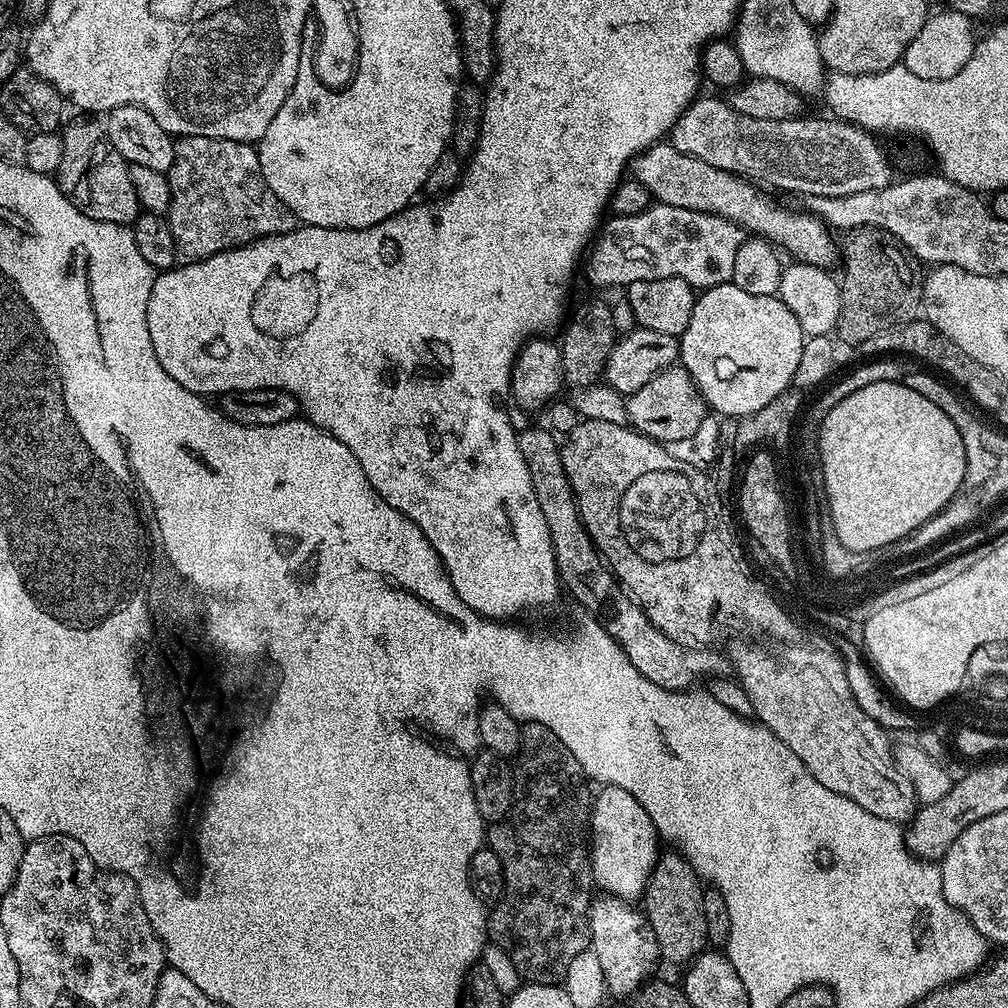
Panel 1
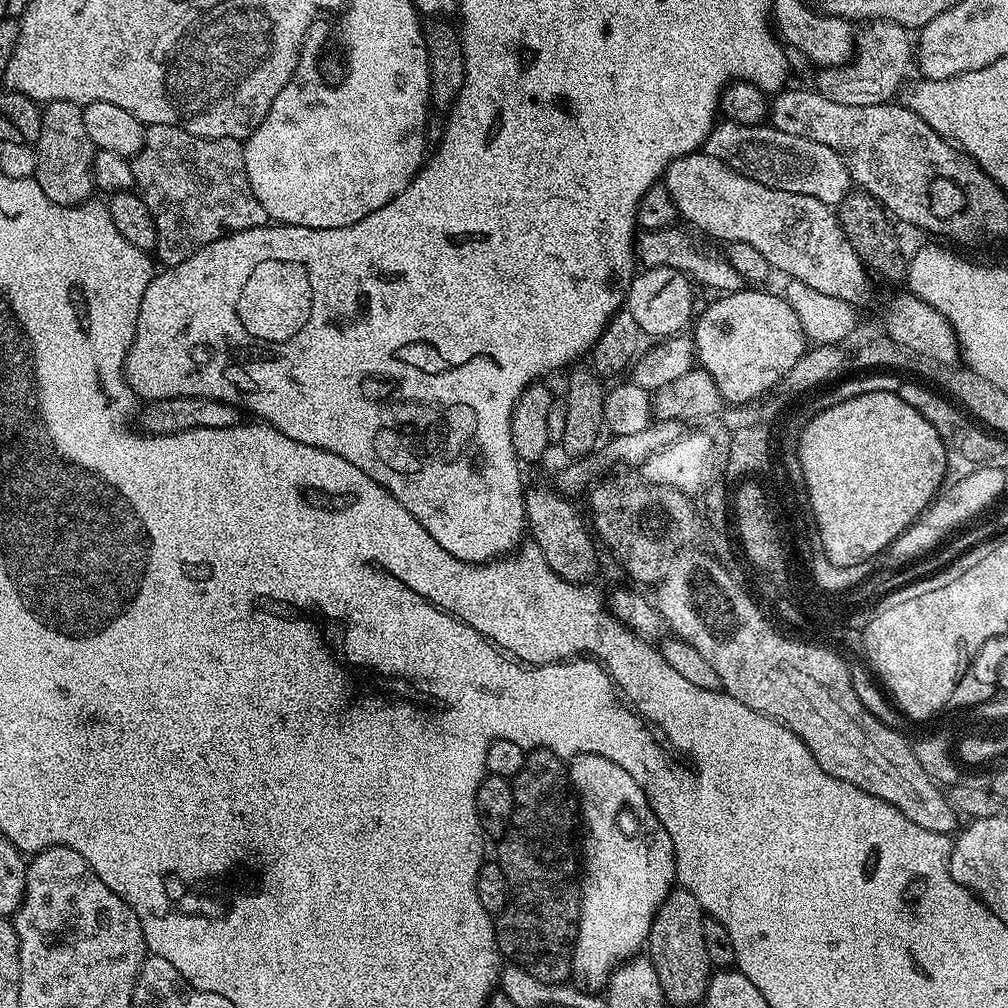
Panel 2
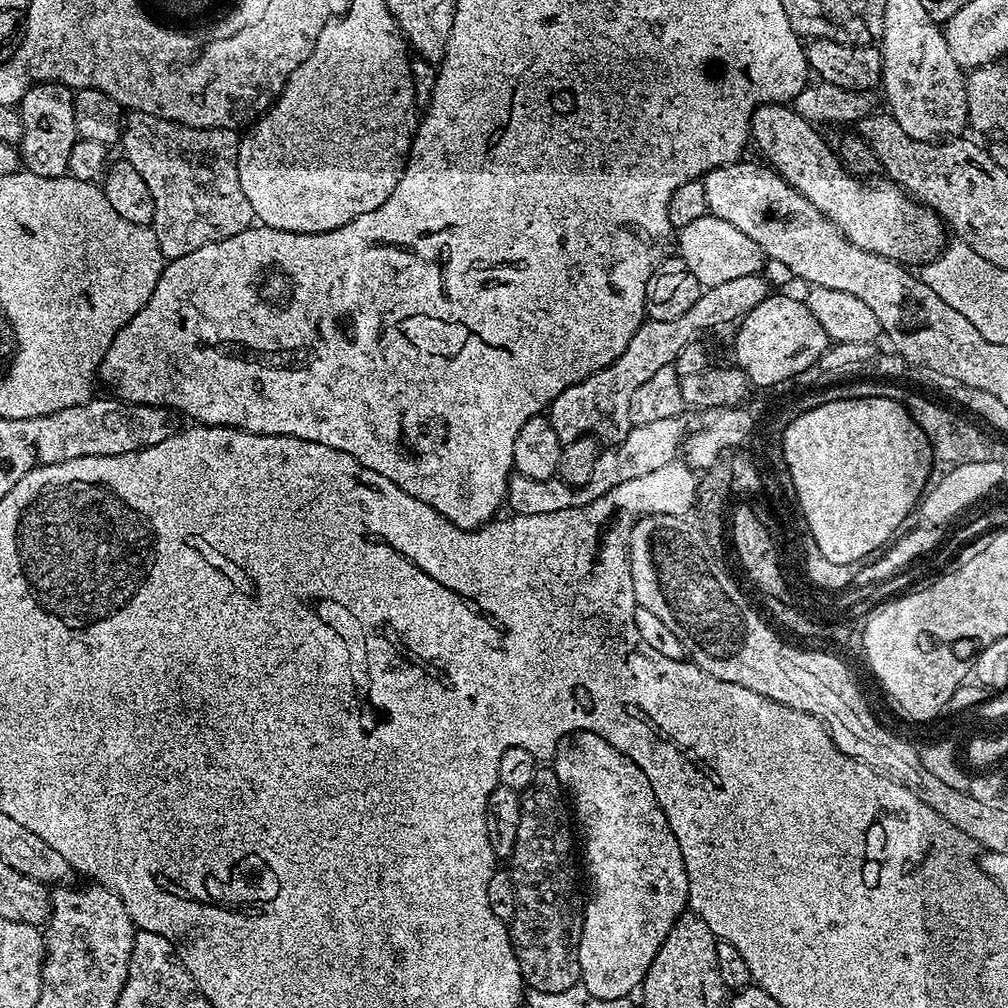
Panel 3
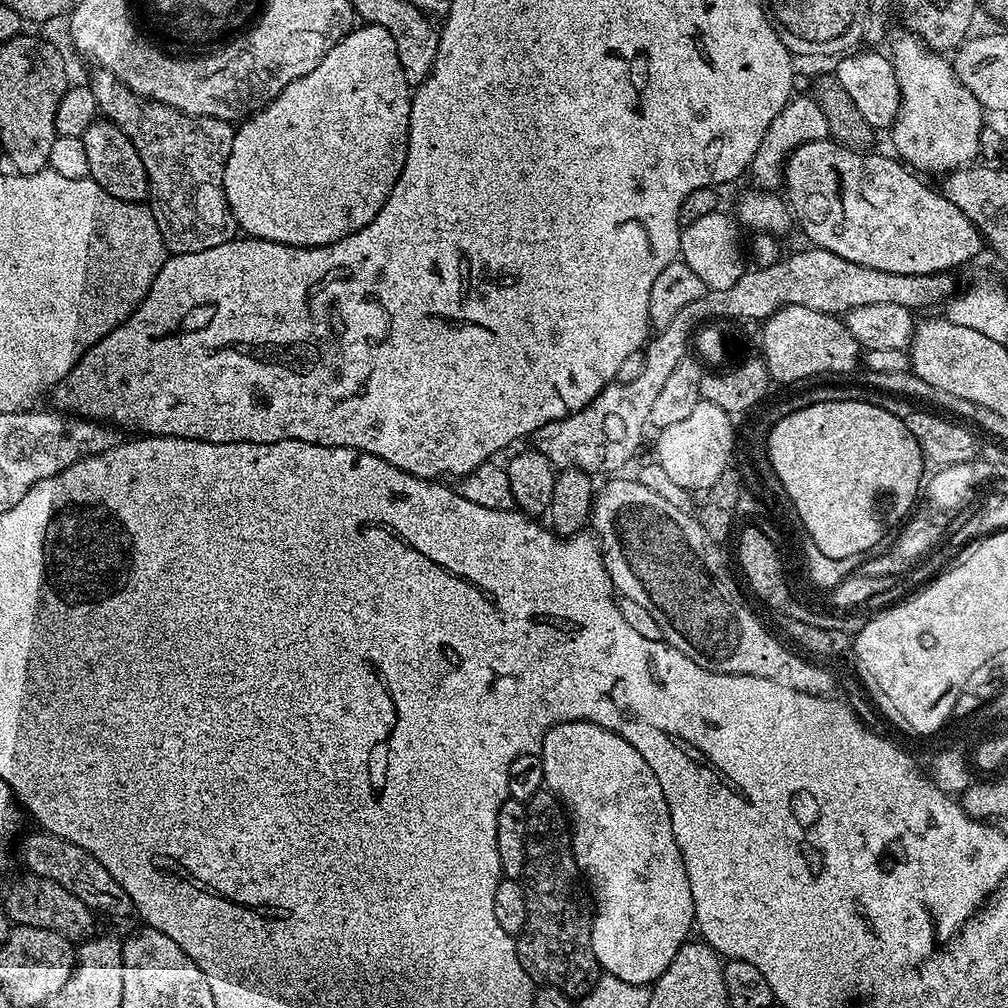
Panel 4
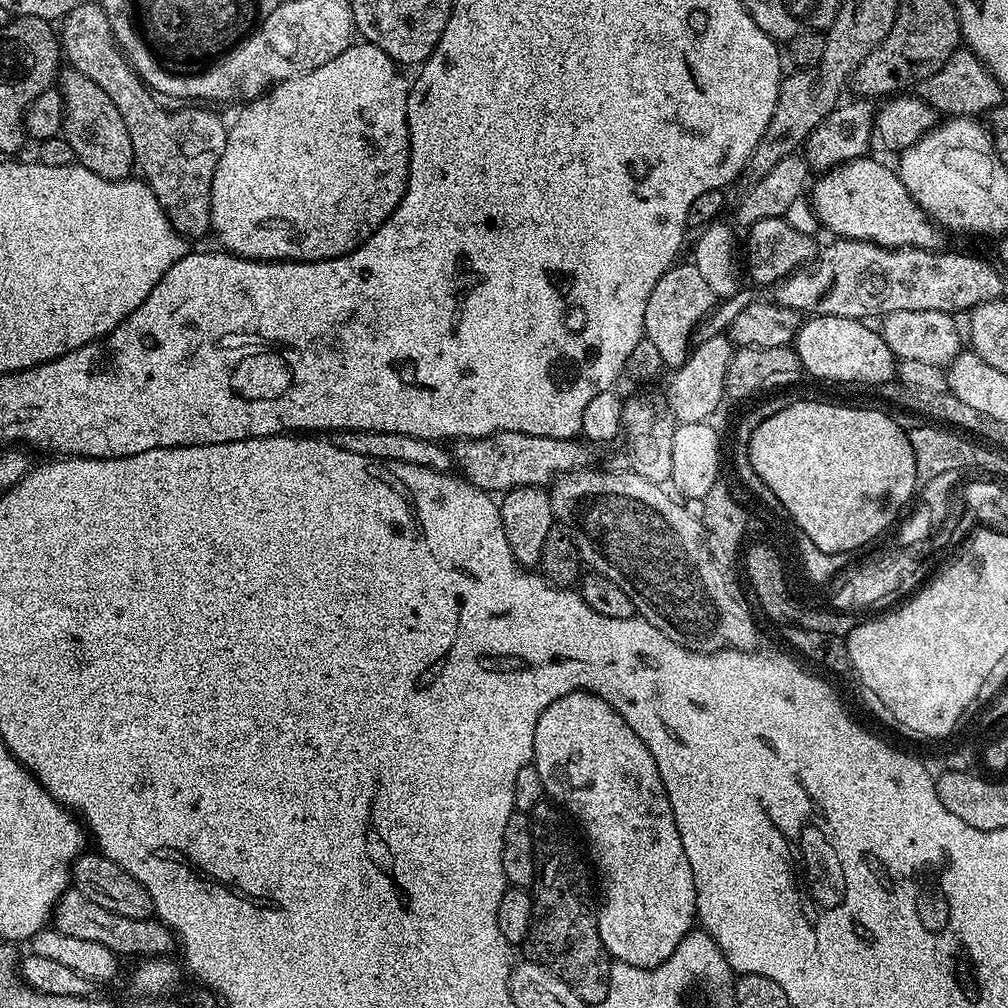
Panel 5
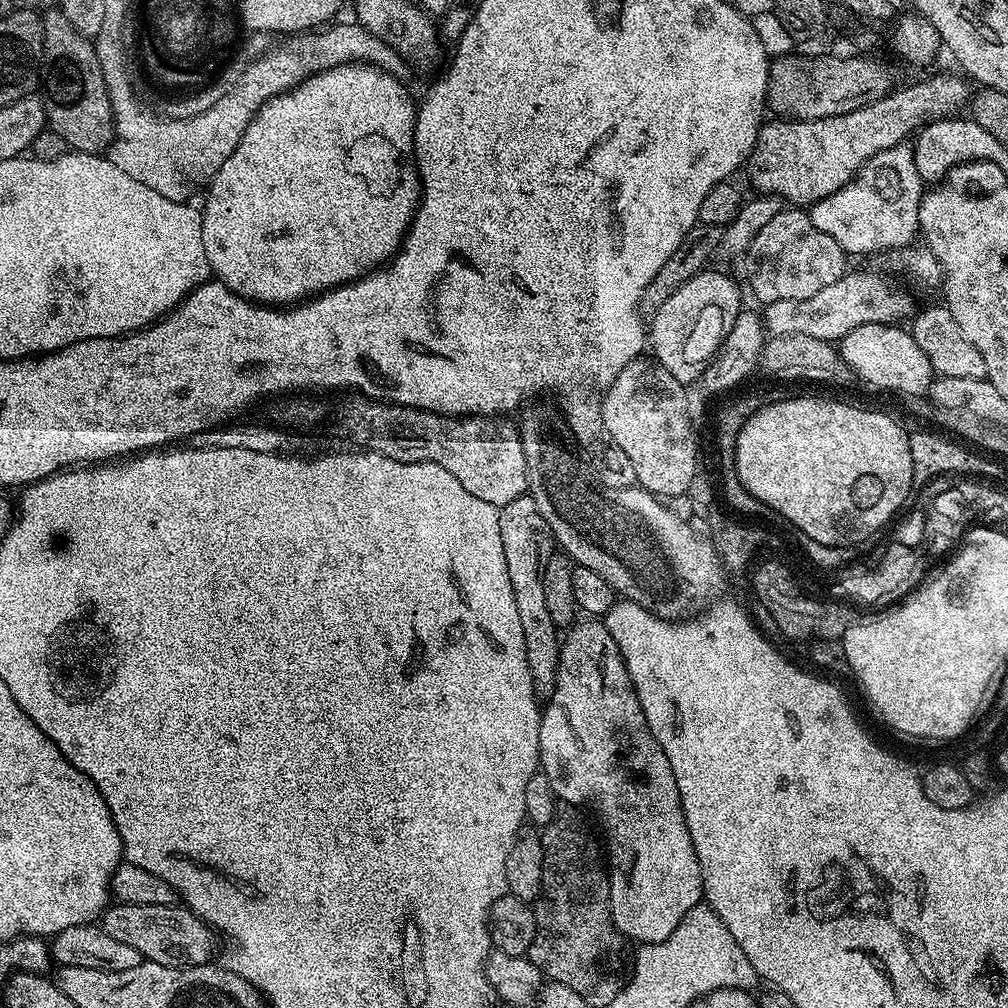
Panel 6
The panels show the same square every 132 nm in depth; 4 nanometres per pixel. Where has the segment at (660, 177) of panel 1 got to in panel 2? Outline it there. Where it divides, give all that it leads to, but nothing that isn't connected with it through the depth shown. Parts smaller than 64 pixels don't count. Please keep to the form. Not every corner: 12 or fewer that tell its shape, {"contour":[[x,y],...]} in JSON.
{"contour":[[703,150],[662,183],[679,219],[833,298],[867,294],[837,213]]}

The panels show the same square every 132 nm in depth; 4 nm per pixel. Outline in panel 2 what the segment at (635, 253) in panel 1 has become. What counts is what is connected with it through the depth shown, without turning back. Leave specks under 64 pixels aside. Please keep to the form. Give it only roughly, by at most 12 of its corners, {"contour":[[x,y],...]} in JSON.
{"contour":[[684,226],[639,233],[644,268],[673,268],[713,293],[737,291],[727,255]]}

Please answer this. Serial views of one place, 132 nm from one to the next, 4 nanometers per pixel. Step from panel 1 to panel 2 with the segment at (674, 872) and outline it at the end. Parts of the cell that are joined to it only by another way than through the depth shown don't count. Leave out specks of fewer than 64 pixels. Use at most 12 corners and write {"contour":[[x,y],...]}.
{"contour":[[674,890],[646,952],[669,1005],[699,1005],[710,975],[705,915]]}

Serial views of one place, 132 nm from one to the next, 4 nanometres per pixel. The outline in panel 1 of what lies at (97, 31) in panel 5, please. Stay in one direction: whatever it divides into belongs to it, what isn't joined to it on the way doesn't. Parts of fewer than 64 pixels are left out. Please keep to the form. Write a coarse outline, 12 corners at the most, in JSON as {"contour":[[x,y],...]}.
{"contour":[[182,136],[166,173],[181,261],[298,227],[243,140]]}

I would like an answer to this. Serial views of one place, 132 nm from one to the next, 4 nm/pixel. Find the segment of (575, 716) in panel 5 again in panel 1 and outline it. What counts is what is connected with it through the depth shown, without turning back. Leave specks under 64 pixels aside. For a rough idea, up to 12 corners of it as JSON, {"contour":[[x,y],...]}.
{"contour":[[630,790],[590,804],[592,883],[636,902],[661,855]]}

